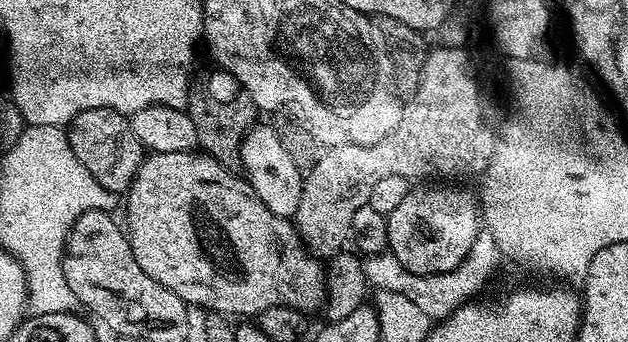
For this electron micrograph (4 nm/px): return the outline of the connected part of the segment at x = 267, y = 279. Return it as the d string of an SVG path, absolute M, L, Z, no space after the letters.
M202 151L148 152L125 194L125 232L133 259L141 263L141 271L149 279L173 291L188 306L200 305L203 311L236 313L239 319L251 319L271 305L293 307L308 315L314 314L314 309L322 310L327 300L327 279L320 258L307 251L288 218L273 215L257 199L250 183L231 171Z

